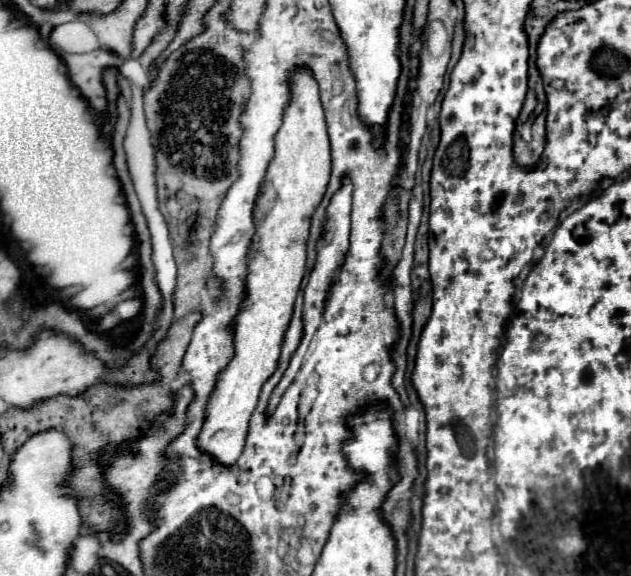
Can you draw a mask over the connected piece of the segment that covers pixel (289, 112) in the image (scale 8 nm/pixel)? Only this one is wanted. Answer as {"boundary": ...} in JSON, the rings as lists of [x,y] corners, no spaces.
{"boundary":[[[298,67],[290,73],[290,103],[282,115],[282,127],[274,137],[274,159],[266,169],[266,179],[254,201],[252,219],[256,231],[248,251],[246,299],[232,327],[234,357],[228,367],[218,373],[216,387],[206,405],[208,415],[196,439],[200,453],[212,457],[218,465],[230,467],[240,457],[260,387],[276,369],[280,345],[304,277],[310,217],[324,197],[328,179],[330,143],[318,83],[306,67]]]}

